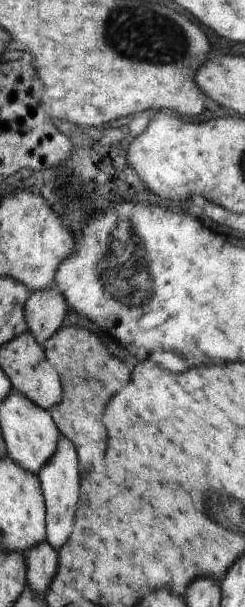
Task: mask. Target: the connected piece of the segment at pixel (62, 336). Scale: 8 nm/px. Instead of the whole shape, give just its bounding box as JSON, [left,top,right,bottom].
[41,325,134,474]

